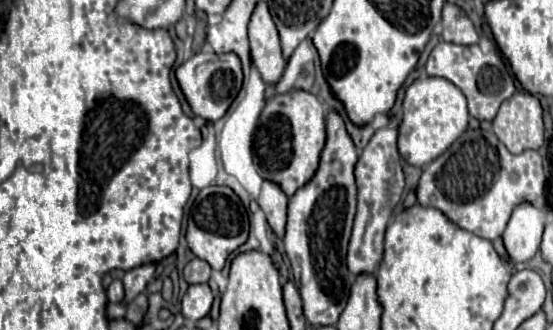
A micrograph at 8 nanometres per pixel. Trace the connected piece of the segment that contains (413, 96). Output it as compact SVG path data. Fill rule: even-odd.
M444 77L416 79L402 101L402 121L398 125L398 151L408 165L424 167L440 157L468 127L466 97Z

